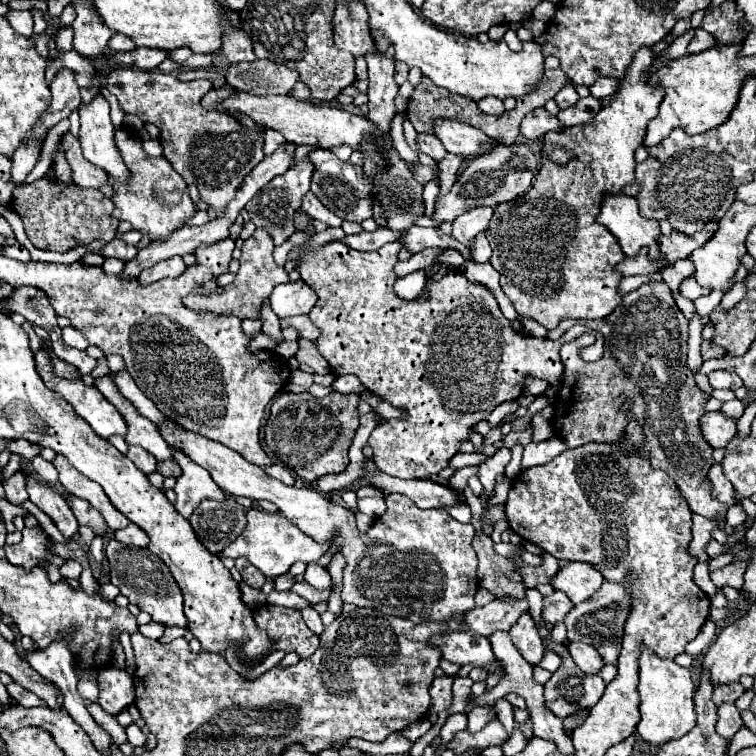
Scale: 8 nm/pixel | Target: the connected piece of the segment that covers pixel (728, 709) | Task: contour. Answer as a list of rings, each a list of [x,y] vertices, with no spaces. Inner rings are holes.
[[[725,703],[717,707],[717,733],[725,739],[731,739],[743,727],[739,709],[735,703]]]

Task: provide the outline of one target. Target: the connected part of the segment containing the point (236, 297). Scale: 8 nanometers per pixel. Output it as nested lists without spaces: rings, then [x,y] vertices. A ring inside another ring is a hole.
[[[255,229],[255,233],[243,243],[241,251],[241,267],[235,275],[235,279],[227,285],[221,287],[219,291],[211,293],[211,295],[199,295],[199,293],[191,293],[183,299],[183,305],[193,309],[193,311],[209,311],[215,315],[233,315],[239,319],[261,319],[261,307],[263,307],[263,299],[267,299],[273,287],[279,283],[287,283],[289,281],[289,273],[279,267],[273,259],[273,237],[271,233],[267,233],[265,229]]]

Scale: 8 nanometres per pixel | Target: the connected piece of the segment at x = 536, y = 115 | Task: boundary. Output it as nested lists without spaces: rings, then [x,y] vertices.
[[[544,107],[535,109],[533,113],[529,113],[523,123],[521,123],[521,135],[525,139],[531,139],[531,141],[541,141],[545,133],[549,131],[563,131],[565,127],[559,123],[557,117],[553,117],[549,111],[545,111]]]

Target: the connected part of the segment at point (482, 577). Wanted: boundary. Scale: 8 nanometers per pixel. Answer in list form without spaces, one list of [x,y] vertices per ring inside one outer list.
[[[483,531],[475,533],[473,549],[477,551],[477,557],[479,557],[477,577],[479,577],[481,587],[491,591],[497,599],[501,599],[501,597],[523,599],[525,597],[527,587],[523,585],[523,581],[513,583],[507,579],[507,573],[515,569],[513,561],[497,555],[493,549],[493,541]]]

